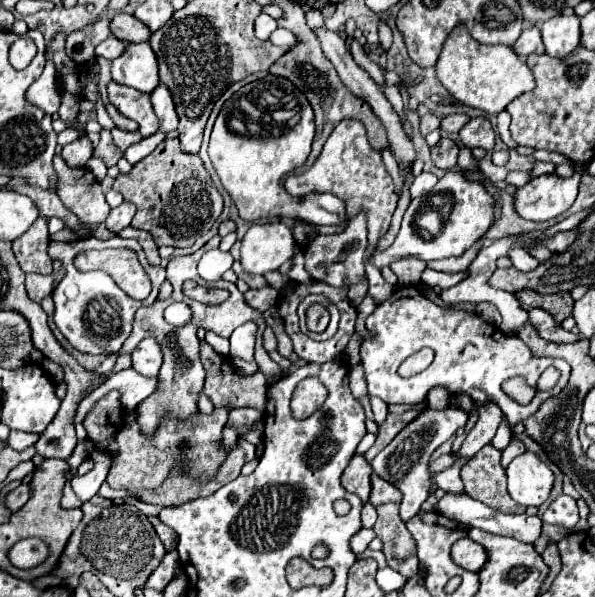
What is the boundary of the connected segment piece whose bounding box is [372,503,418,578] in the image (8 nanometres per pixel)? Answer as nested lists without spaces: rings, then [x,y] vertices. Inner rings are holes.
[[[400,503],[380,505],[378,521],[372,529],[376,537],[384,543],[382,551],[386,555],[388,567],[410,578],[418,573],[416,541],[412,539],[406,523],[400,519],[399,506]]]

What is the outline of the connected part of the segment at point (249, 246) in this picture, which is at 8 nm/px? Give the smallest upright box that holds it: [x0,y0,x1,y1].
[240,223,296,275]

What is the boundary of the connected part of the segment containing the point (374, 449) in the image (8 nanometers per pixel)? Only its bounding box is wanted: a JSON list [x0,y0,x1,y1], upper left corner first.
[366,411,418,461]

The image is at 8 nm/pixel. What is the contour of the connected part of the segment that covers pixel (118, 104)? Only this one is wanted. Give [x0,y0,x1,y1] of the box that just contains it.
[108,81,158,137]

